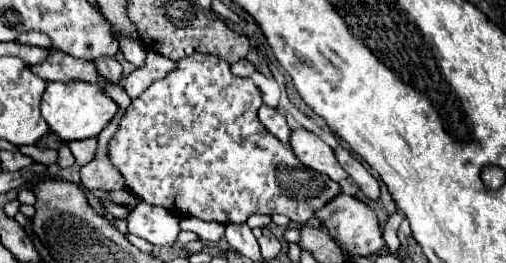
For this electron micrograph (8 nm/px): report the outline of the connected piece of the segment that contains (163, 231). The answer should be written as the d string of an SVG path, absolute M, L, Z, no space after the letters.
M139 201L127 215L127 229L153 243L155 247L167 247L179 235L179 217L159 205L145 205Z

